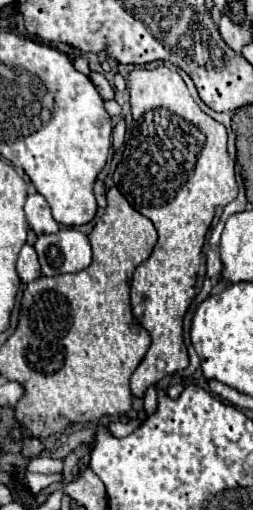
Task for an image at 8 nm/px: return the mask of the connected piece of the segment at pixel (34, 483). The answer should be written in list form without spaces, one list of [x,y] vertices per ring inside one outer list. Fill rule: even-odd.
[[[27,470],[25,471],[25,476],[27,478],[27,485],[30,487],[30,491],[32,494],[38,494],[42,489],[46,488],[52,482],[61,482],[62,475],[61,474],[36,474],[30,473]]]

